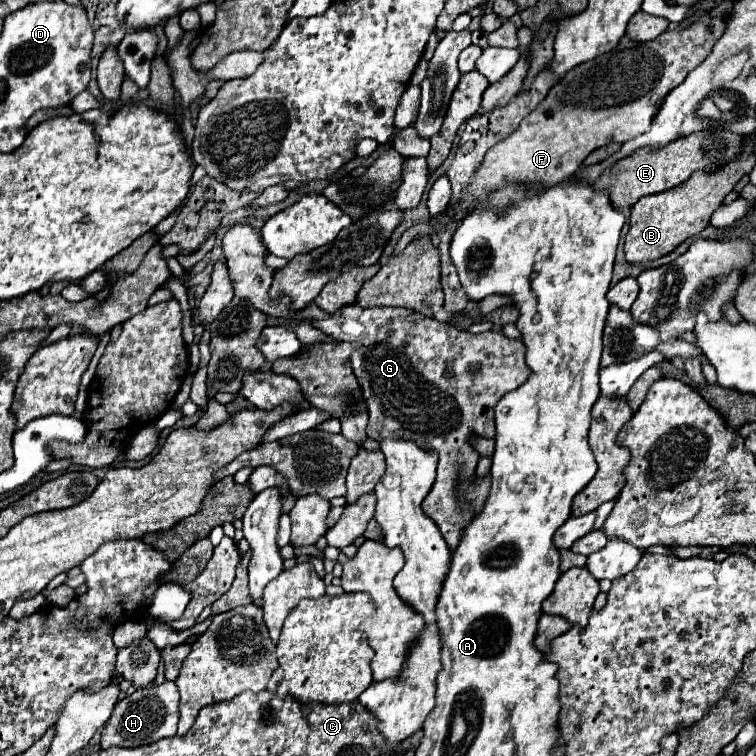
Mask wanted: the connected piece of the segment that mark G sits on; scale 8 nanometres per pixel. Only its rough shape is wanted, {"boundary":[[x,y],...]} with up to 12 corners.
{"boundary":[[402,308],[298,314],[358,344],[368,438],[438,454],[422,508],[454,550],[458,490],[524,344]]}

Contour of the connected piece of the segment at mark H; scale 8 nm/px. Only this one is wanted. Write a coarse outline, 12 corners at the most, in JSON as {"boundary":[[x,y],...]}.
{"boundary":[[152,684],[116,702],[100,746],[176,736],[178,688]]}

